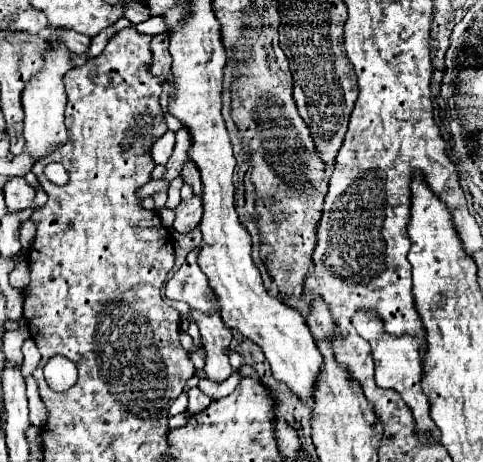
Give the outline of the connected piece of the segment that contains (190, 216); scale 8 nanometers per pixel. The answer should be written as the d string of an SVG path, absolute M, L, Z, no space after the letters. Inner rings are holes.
M192 195L190 199L182 199L176 207L176 219L174 219L174 231L178 233L190 233L198 227L202 217L202 201L198 195Z

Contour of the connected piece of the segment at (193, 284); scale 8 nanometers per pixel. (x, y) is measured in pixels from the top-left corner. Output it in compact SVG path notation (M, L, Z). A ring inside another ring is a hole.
M198 247L188 253L184 265L174 273L174 277L164 285L164 295L174 301L184 301L194 309L200 311L214 311L218 309L218 299L208 285L206 275L200 271L196 257Z

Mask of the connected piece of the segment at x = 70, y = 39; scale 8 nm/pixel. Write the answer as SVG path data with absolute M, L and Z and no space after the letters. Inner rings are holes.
M60 29L58 31L60 37L64 39L64 43L68 45L68 49L76 55L84 55L90 47L90 37L82 35L82 33L76 33L76 31L70 31L70 29Z

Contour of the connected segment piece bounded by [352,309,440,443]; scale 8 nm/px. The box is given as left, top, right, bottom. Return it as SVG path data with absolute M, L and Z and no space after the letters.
M362 309L352 317L352 325L360 333L360 337L364 337L370 343L370 347L372 347L372 359L374 359L374 369L376 369L376 373L374 373L376 385L384 387L384 389L396 389L400 393L400 397L404 399L404 403L410 407L410 411L414 415L416 435L418 435L418 439L422 439L422 443L430 443L430 439L440 443L438 427L434 425L434 421L428 415L426 395L420 391L420 379L422 379L422 357L420 357L420 351L422 351L422 345L424 345L422 337L412 337L412 335L394 337L394 335L384 331L382 321L374 313L362 311Z

